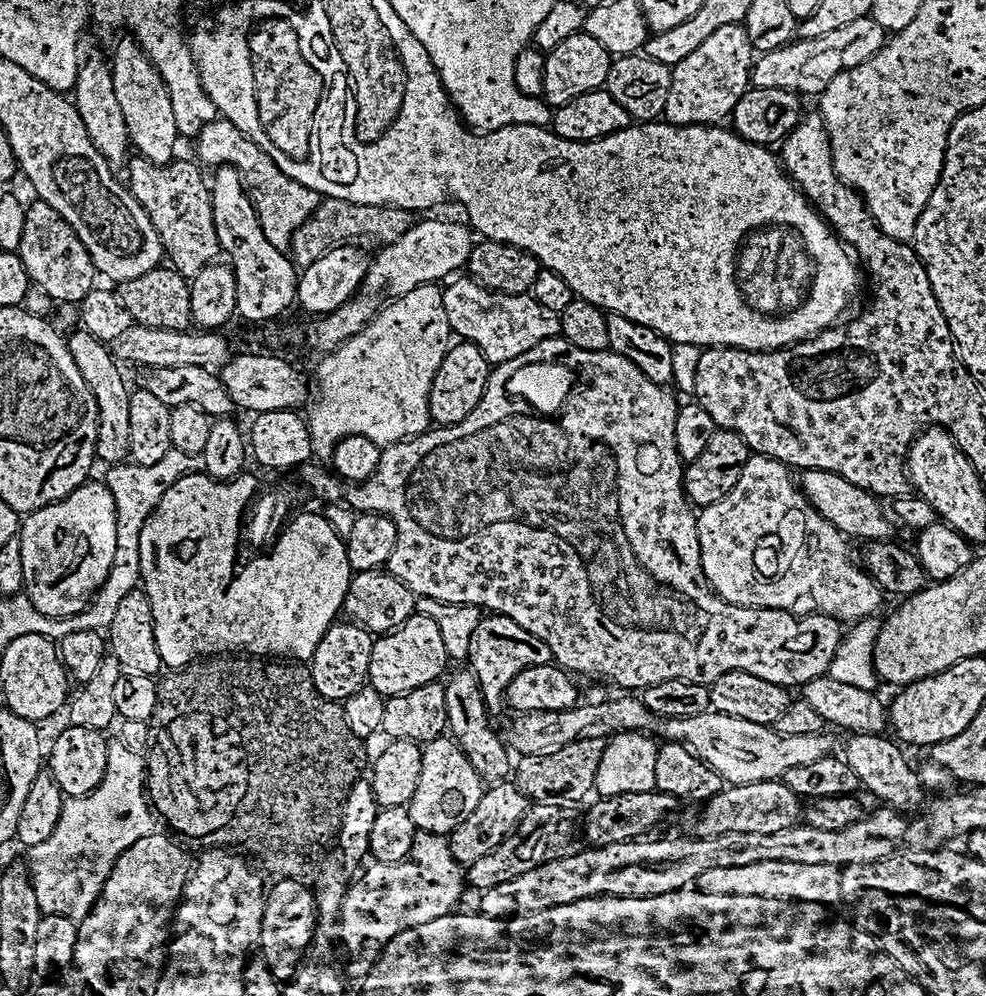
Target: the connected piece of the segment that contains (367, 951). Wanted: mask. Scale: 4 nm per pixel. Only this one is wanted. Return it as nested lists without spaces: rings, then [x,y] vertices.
[[[416,832],[413,848],[405,861],[375,863],[363,881],[339,901],[336,936],[346,952],[345,975],[362,980],[376,964],[385,945],[397,934],[453,913],[462,898],[460,874],[448,857],[446,838],[425,832]]]

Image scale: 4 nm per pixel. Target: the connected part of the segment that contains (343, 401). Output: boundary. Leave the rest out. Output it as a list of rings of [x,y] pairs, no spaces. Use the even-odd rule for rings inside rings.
[[[428,283],[412,287],[409,291],[399,294],[390,300],[390,303],[383,305],[378,311],[377,315],[369,321],[362,329],[362,331],[355,336],[347,339],[342,345],[337,347],[334,351],[327,353],[319,362],[316,368],[316,378],[318,380],[318,400],[311,403],[309,407],[310,414],[308,420],[306,419],[306,432],[308,435],[309,449],[316,454],[315,457],[323,457],[325,455],[325,443],[330,436],[335,432],[346,431],[354,434],[361,434],[369,437],[372,444],[378,445],[382,442],[391,442],[394,439],[417,436],[423,433],[421,400],[424,391],[430,383],[430,373],[435,371],[435,367],[440,366],[447,355],[447,348],[450,348],[449,330],[447,329],[446,310],[444,306],[444,292],[441,291],[437,283]]]

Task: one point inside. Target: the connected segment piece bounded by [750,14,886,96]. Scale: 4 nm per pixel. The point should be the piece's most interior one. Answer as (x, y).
(802, 68)

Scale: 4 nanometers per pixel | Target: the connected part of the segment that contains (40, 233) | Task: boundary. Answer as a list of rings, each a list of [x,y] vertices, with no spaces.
[[[36,206],[33,212],[27,213],[24,221],[24,237],[14,261],[20,271],[20,279],[36,291],[40,300],[50,306],[64,303],[79,305],[80,299],[88,292],[88,258],[82,246],[70,234],[70,230],[43,206]]]

